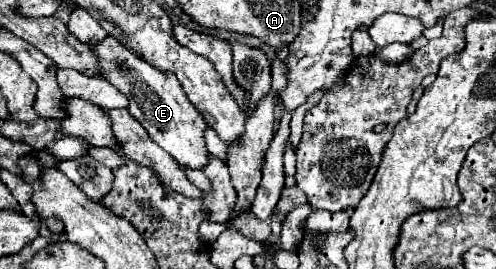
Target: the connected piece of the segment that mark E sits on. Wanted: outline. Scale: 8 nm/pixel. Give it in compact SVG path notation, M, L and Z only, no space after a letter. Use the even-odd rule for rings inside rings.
M113 36L91 46L91 50L99 58L101 78L109 80L129 98L131 116L139 120L139 124L149 132L151 140L165 152L169 152L181 166L203 170L205 162L209 162L209 150L205 144L207 124L201 118L201 112L185 98L185 92L181 90L177 78L173 78L173 74L163 74L149 62L137 58Z

